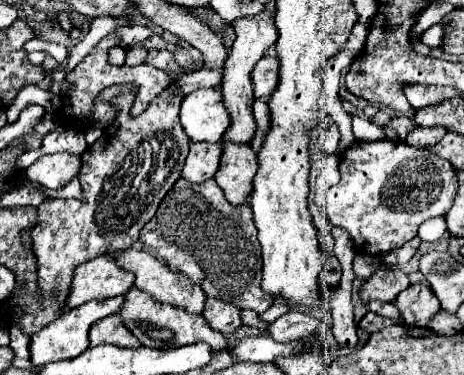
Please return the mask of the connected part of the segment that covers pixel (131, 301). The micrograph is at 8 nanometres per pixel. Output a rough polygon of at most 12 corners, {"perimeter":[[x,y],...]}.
{"perimeter":[[132,287],[120,313],[144,347],[228,345],[202,315]]}

